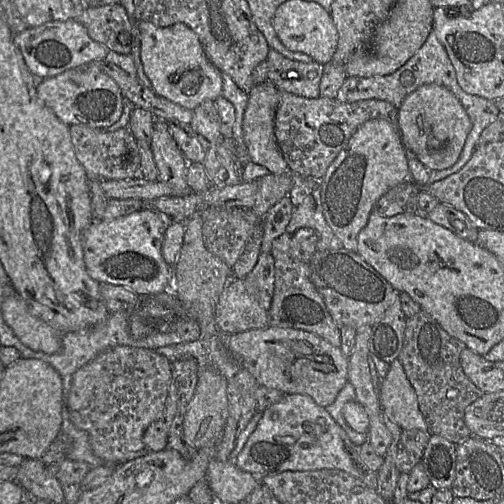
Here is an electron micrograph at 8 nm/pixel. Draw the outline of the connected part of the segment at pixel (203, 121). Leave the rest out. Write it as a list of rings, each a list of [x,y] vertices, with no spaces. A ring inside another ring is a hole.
[[[211,100],[203,101],[192,110],[192,130],[200,135],[205,151],[203,166],[213,187],[225,187],[243,182],[243,164],[224,146],[217,107]]]

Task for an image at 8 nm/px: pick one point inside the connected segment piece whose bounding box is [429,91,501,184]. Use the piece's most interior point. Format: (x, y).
(484, 111)

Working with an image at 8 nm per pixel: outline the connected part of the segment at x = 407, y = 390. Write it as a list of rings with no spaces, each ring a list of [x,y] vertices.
[[[398,359],[390,363],[380,389],[380,402],[385,415],[402,430],[428,431],[428,426],[419,410],[415,390]]]

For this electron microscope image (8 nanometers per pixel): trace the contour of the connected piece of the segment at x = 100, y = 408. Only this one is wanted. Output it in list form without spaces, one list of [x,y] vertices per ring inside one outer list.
[[[115,346],[101,352],[92,361],[85,364],[75,372],[72,378],[71,388],[67,400],[70,418],[77,428],[85,431],[88,434],[93,453],[103,462],[103,464],[111,466],[119,465],[126,461],[126,457],[130,453],[146,448],[143,442],[143,434],[145,430],[154,421],[162,419],[164,415],[165,402],[172,377],[171,368],[172,363],[165,356],[156,353],[154,350],[131,346]]]

